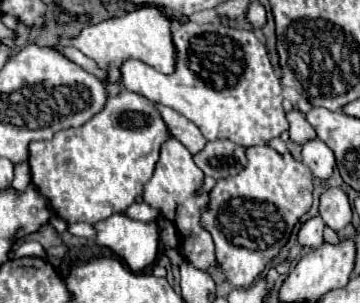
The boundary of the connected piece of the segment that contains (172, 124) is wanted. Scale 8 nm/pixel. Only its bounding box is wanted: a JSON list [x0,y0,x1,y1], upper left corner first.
[155,104,207,154]

